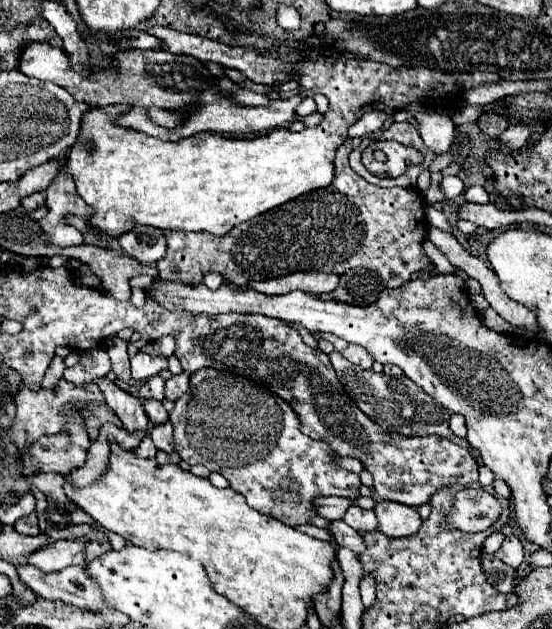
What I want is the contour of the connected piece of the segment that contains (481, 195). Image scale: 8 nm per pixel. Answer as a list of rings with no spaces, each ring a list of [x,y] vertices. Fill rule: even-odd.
[[[472,186],[472,188],[468,188],[468,190],[464,192],[464,196],[466,196],[468,202],[476,202],[476,204],[486,204],[486,202],[490,202],[490,196],[488,196],[488,192],[486,192],[482,186]]]

